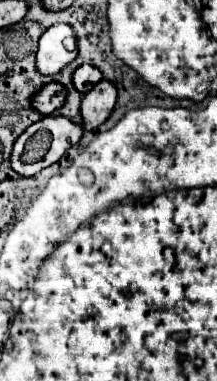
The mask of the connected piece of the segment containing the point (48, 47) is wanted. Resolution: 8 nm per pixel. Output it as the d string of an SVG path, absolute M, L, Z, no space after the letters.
M54 24L40 36L36 68L42 74L56 74L78 56L78 50L64 48L64 38L68 36L74 36L70 24Z

